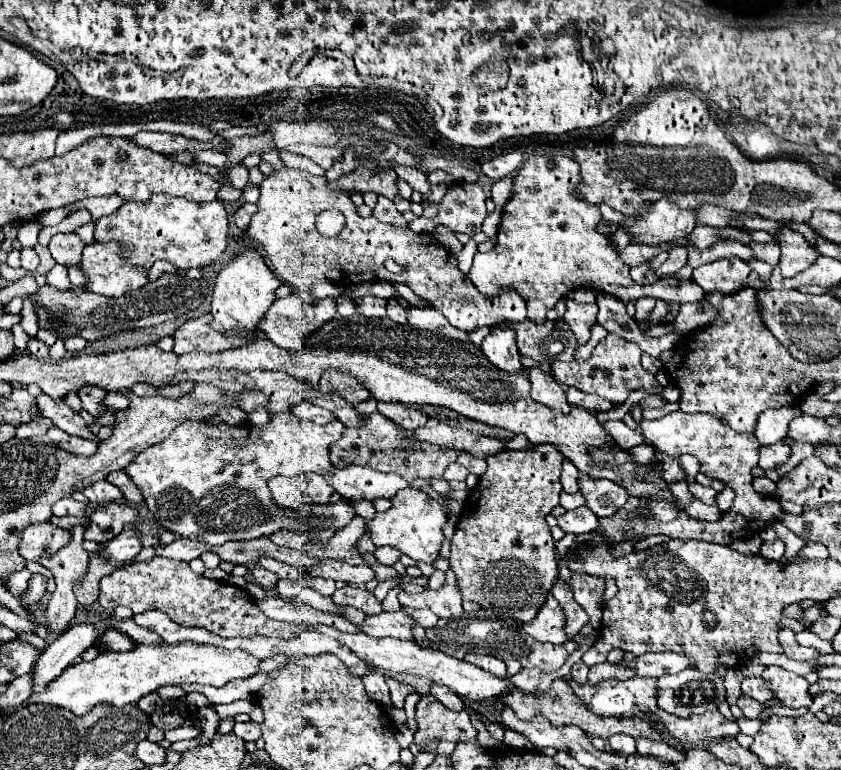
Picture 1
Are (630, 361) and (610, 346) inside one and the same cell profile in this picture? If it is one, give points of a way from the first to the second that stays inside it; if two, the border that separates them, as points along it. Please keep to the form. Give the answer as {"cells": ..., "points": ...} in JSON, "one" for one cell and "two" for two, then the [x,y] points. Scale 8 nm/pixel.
{"cells":"one","points":[[620,354]]}

